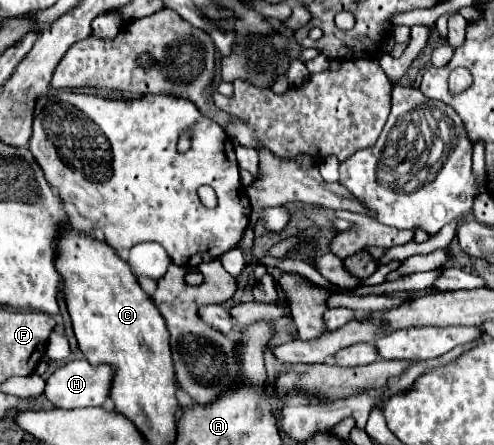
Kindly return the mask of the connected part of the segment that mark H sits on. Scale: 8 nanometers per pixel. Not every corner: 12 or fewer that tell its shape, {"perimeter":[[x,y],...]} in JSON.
{"perimeter":[[72,360],[46,378],[54,408],[102,406],[110,366]]}

